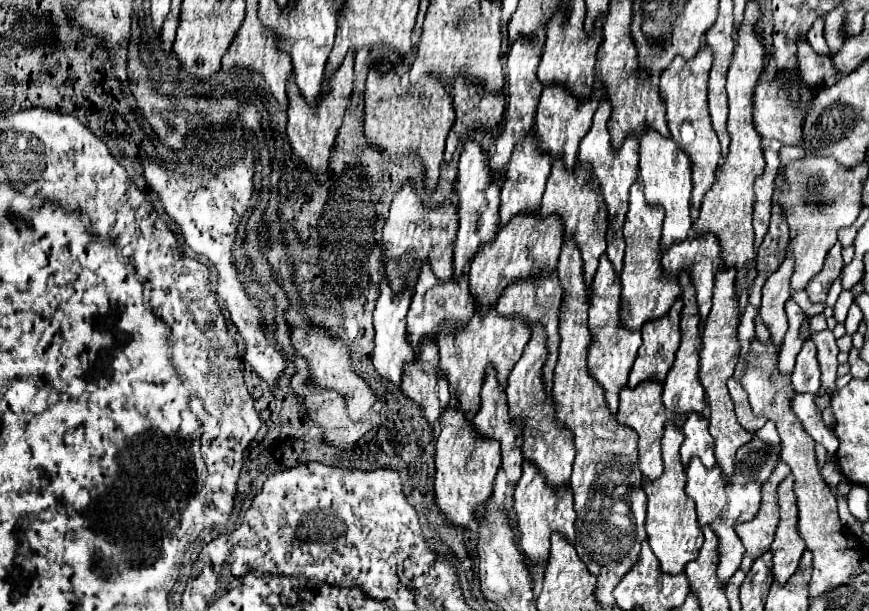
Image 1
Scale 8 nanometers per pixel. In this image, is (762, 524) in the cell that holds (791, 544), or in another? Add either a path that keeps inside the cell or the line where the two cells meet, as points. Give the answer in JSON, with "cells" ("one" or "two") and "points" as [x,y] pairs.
{"cells":"two","points":[[769,551],[770,546],[774,541],[776,528],[779,522],[779,502],[777,497],[777,489],[778,486],[789,475],[791,475]]}

